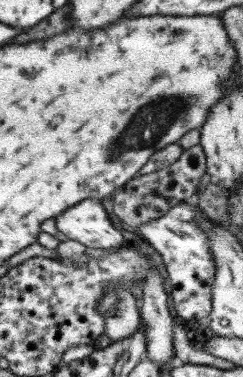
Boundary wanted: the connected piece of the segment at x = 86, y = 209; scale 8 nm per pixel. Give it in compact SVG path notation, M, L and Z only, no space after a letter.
M88 198L79 201L76 205L71 205L64 212L60 212L54 218L54 225L60 233L64 233L68 240L77 241L85 245L86 249L114 249L125 245L122 234L116 230L110 223L110 218L104 210L100 200Z

